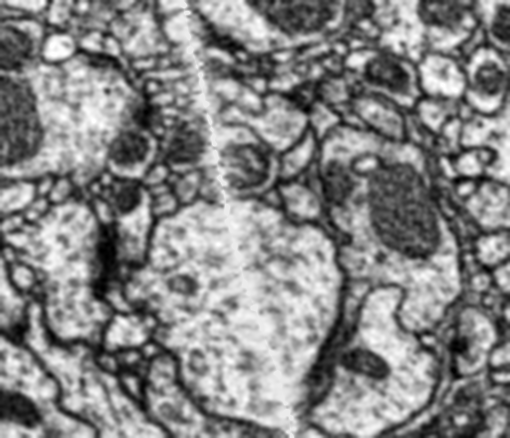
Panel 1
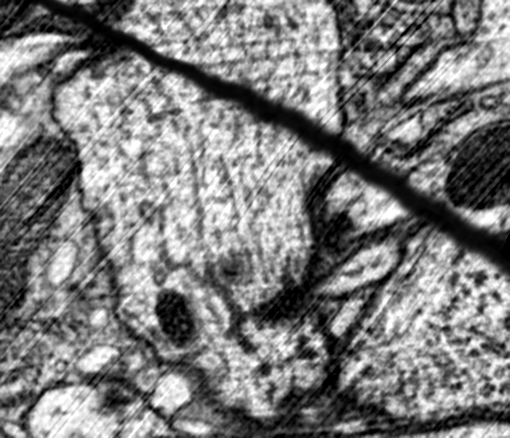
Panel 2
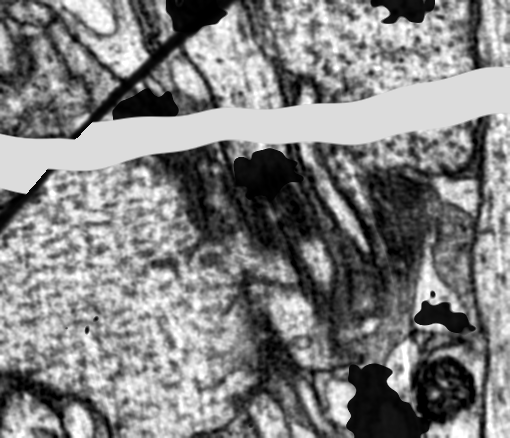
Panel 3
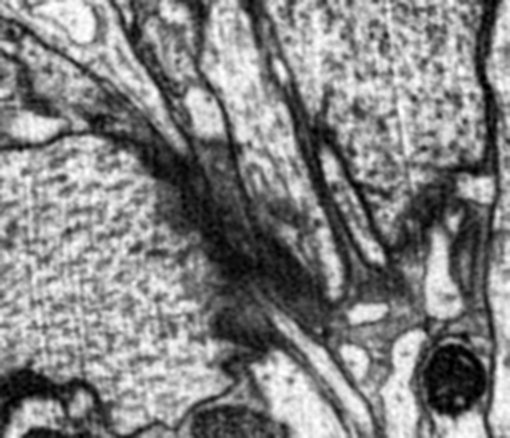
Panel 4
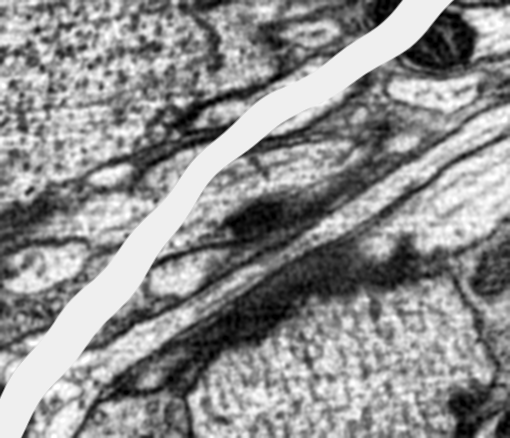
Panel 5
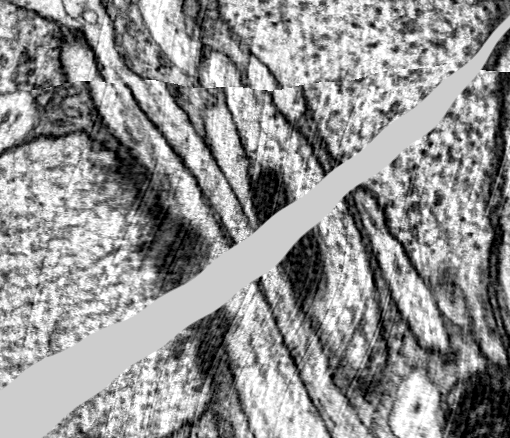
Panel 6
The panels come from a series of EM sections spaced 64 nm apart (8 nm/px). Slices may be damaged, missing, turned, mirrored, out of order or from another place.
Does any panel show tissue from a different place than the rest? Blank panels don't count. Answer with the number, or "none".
1

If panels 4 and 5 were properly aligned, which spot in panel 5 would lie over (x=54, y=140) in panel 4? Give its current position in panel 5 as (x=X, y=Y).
(x=191, y=429)

